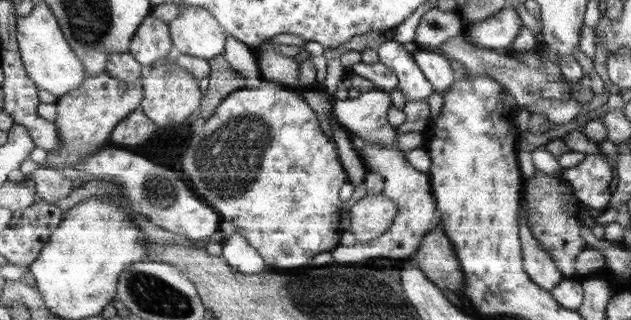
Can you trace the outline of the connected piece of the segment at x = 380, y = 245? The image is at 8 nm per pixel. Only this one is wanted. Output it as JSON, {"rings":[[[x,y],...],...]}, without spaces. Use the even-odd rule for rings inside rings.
{"rings":[[[419,132],[398,133],[393,146],[383,146],[383,144],[366,142],[364,151],[359,152],[368,172],[380,173],[384,178],[384,193],[388,198],[396,202],[399,212],[393,221],[393,225],[386,233],[378,238],[362,244],[357,242],[353,246],[337,246],[330,251],[332,264],[362,264],[362,260],[370,258],[388,258],[398,262],[398,260],[412,260],[421,248],[421,242],[425,236],[440,224],[440,219],[436,216],[435,193],[430,188],[430,181],[424,171],[416,170],[405,158],[407,150],[420,148],[423,144],[422,134]]]}

